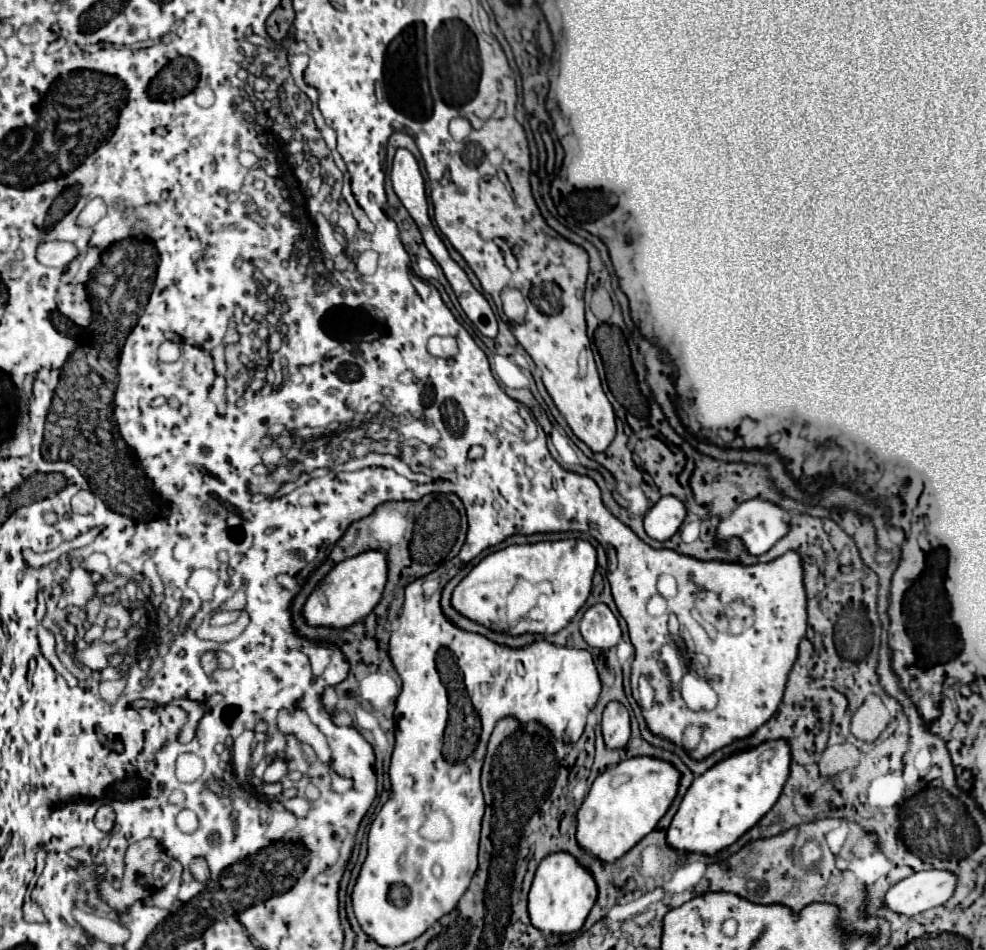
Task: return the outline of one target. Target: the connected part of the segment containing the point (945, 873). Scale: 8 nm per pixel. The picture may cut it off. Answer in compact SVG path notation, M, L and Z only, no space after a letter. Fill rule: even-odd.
M926 869L896 883L884 897L886 907L902 915L918 915L946 903L956 891L958 879L948 869Z

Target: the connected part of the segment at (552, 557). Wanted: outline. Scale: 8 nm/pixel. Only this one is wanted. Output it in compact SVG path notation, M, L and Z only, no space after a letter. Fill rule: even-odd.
M586 539L540 541L510 545L482 559L454 589L452 605L466 617L512 635L556 633L570 623L586 603L598 553Z

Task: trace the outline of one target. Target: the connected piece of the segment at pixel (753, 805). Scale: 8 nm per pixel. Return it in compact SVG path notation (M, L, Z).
M786 739L762 741L756 747L724 757L704 775L696 777L686 791L678 813L668 827L666 841L678 851L714 855L750 831L778 801L788 779L792 747Z

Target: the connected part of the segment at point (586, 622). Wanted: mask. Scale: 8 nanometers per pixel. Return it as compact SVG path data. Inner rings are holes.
M596 603L584 613L580 621L580 633L590 647L598 649L610 649L622 639L618 617L604 603Z

